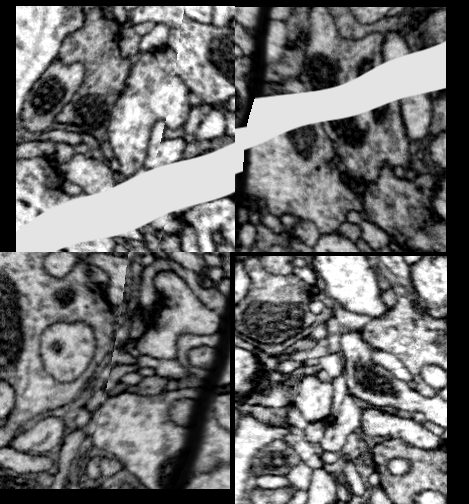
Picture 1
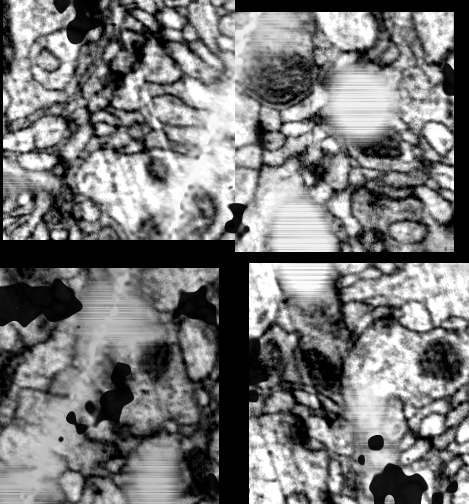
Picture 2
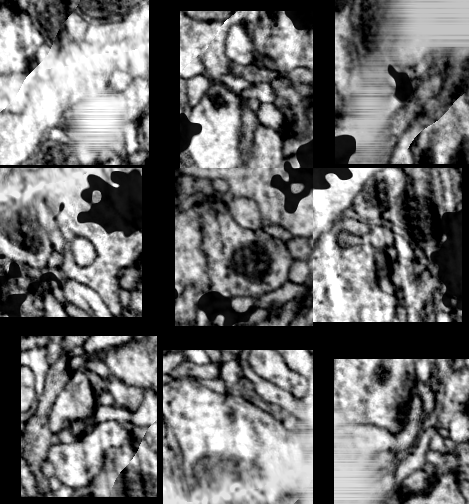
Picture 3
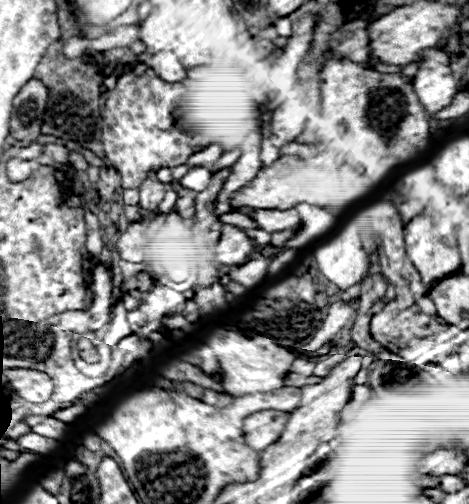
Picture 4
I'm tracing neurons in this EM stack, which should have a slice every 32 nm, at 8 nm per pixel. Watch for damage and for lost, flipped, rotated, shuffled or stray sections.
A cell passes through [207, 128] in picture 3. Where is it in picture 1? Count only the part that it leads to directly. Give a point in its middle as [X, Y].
[350, 280]

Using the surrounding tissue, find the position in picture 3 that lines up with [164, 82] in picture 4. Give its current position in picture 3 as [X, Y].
[236, 224]

